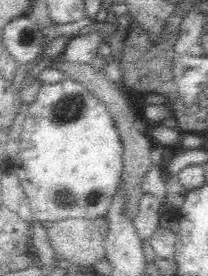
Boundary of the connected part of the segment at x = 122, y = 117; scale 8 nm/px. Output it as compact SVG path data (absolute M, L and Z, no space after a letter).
M60 56L54 61L51 61L52 68L60 71L64 75L64 79L72 80L82 85L90 95L94 95L104 106L118 130L120 141L123 147L123 171L121 173L121 181L123 181L123 195L125 195L125 214L126 217L134 219L139 214L139 201L143 196L140 190L140 181L148 171L151 165L152 140L146 127L141 126L138 122L132 107L130 99L126 95L126 91L118 84L113 83L102 74L101 69L96 69L92 64L80 64L74 62L66 62L64 57Z

